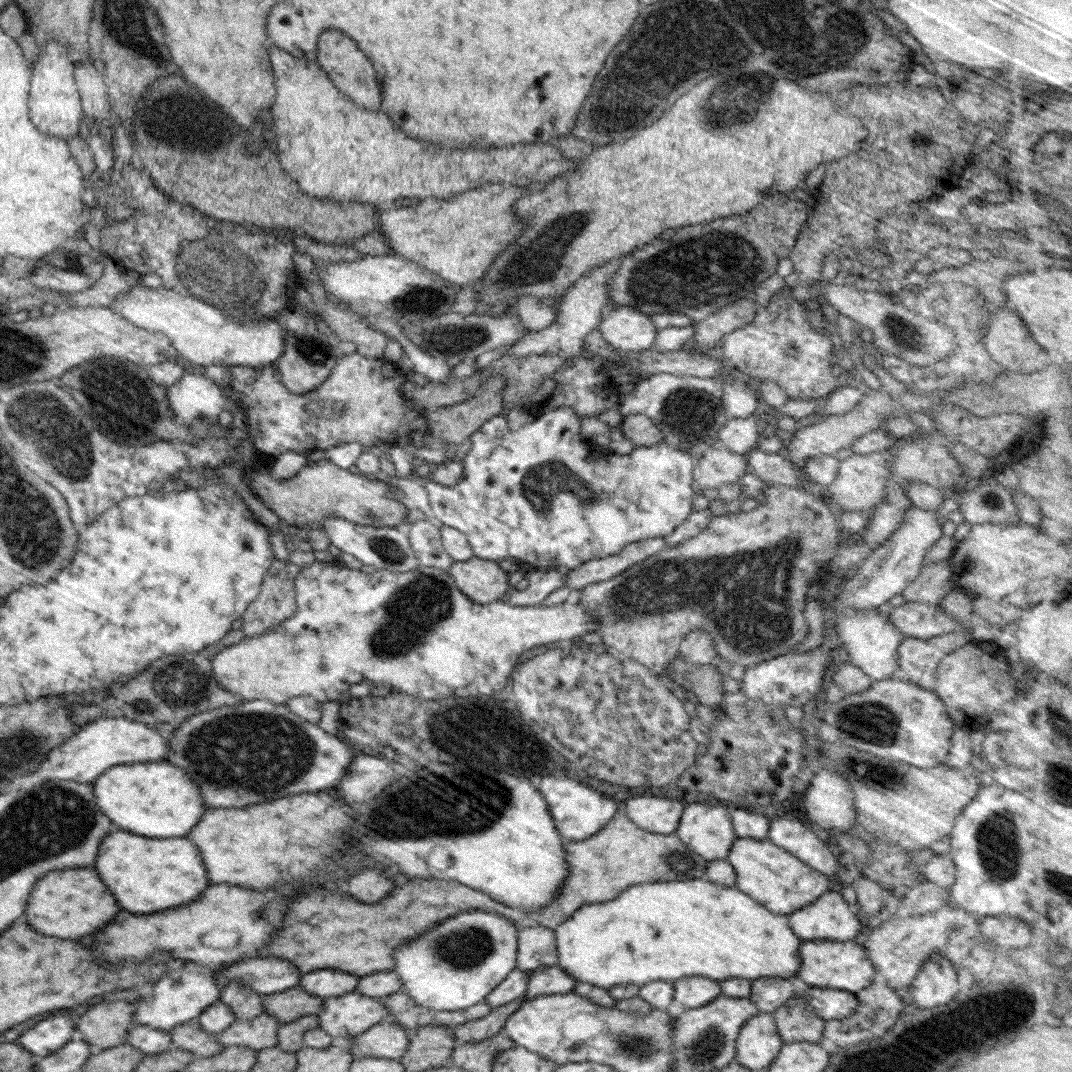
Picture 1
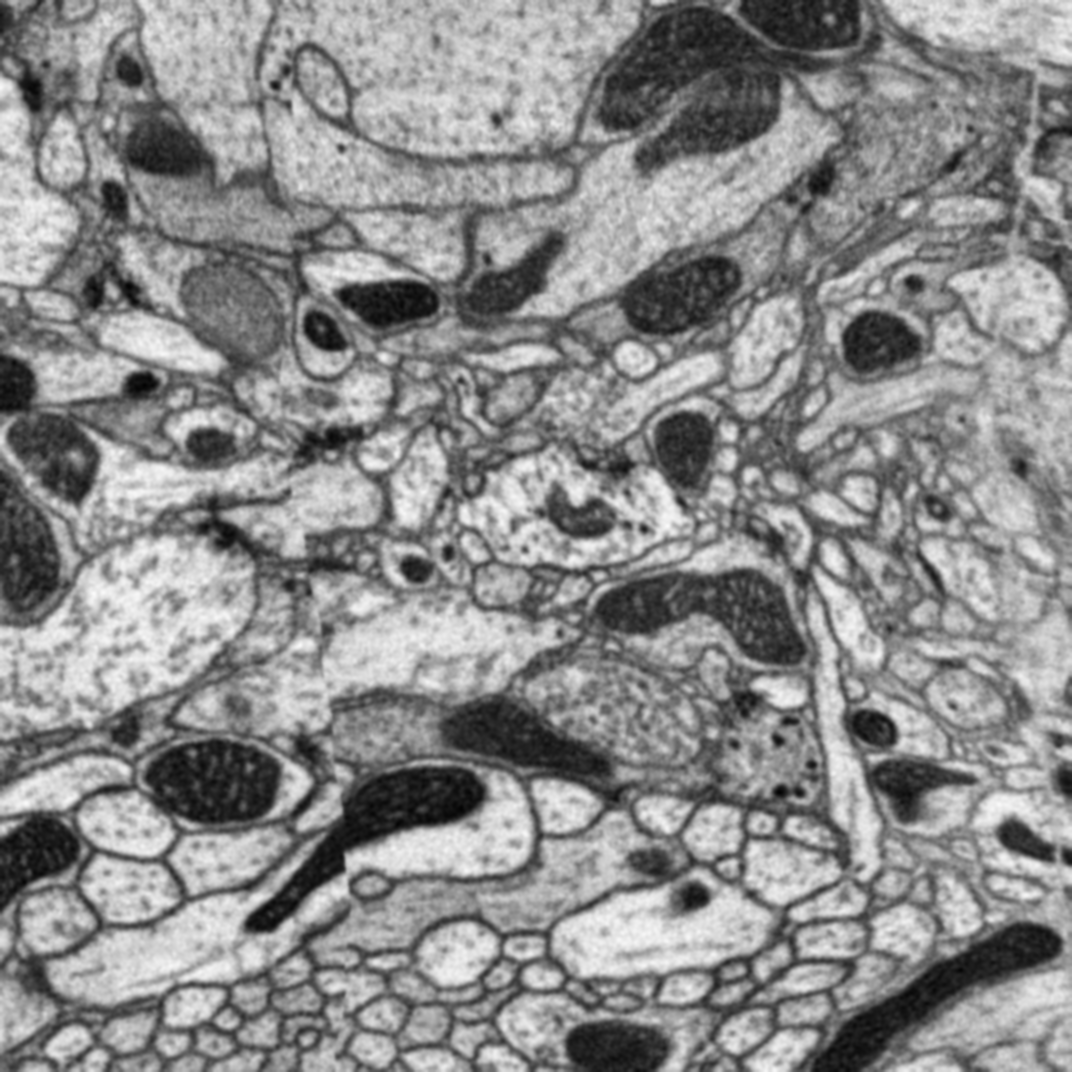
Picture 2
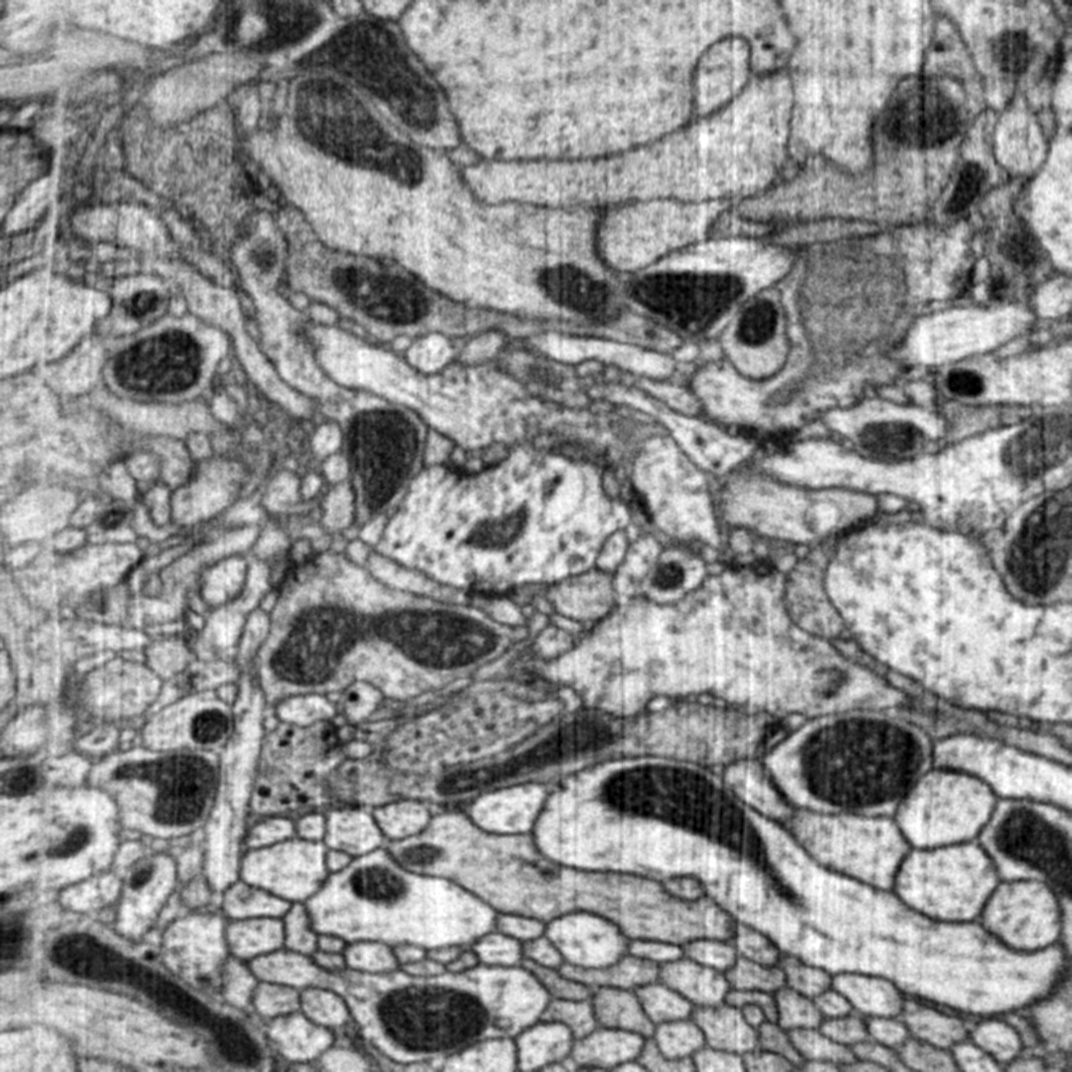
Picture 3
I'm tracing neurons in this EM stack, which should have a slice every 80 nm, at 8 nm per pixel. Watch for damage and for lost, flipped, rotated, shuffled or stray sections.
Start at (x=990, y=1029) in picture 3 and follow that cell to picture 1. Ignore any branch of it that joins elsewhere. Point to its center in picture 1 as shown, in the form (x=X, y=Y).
(x=53, y=1035)

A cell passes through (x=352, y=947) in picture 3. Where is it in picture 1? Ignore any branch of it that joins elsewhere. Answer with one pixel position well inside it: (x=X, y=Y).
(x=691, y=992)

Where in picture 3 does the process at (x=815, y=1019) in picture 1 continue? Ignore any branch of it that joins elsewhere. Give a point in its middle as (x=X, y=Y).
(x=268, y=999)

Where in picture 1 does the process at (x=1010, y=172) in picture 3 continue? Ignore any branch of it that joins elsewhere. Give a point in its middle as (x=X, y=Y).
(x=55, y=108)

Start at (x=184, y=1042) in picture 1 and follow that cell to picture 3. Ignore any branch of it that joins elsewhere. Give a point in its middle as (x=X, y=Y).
(x=844, y=1031)

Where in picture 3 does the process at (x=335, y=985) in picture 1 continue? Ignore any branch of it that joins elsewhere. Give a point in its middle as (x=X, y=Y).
(x=715, y=954)

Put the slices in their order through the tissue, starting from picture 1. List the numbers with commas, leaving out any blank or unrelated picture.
1, 2, 3

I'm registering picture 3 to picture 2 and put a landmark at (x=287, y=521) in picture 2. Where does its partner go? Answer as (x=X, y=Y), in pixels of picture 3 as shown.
(x=800, y=502)

